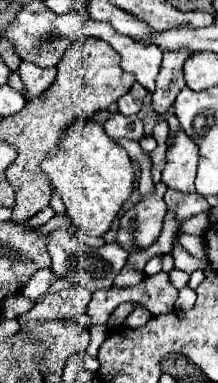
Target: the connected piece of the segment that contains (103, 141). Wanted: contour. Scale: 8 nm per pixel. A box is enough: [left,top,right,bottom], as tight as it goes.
[42,121,134,237]

